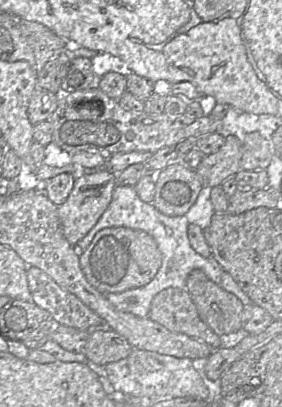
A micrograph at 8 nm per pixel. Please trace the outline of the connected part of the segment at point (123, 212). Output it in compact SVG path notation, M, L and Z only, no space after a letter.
M117 185L113 191L108 208L102 214L95 226L85 237L79 240L74 247L77 249L77 254L80 256L90 245L95 235L102 229L109 227L126 227L144 231L155 239L162 254L162 264L157 274L148 284L134 288L133 291L120 296L121 303L130 306L127 308L127 312L138 317L148 317L151 301L160 291L170 287L185 289L187 276L194 269L203 271L211 281L235 295L244 306L251 306L253 302L250 298L240 288L232 276L223 270L216 260L213 258L202 257L191 247L187 236L188 226L189 222L185 215L164 215L152 204L142 201L134 186Z

